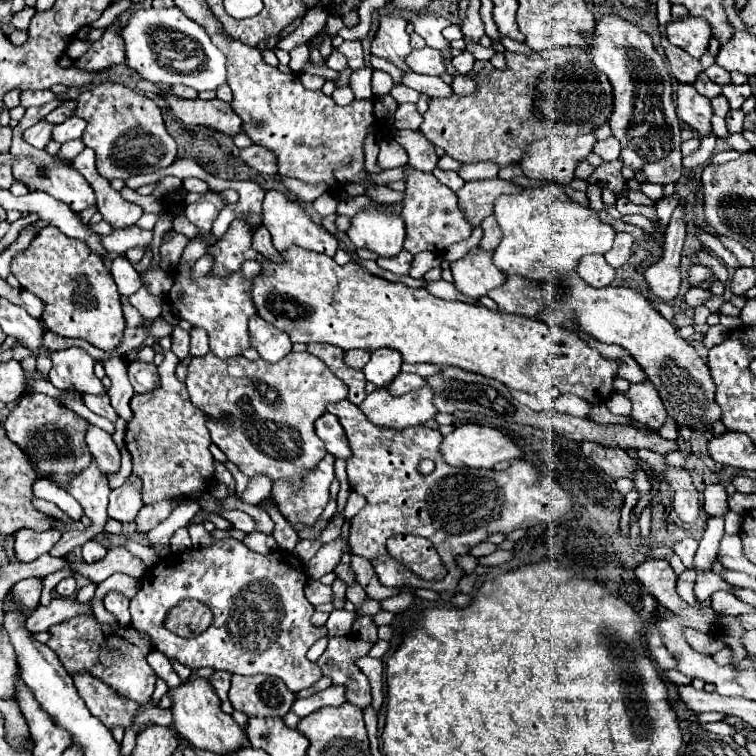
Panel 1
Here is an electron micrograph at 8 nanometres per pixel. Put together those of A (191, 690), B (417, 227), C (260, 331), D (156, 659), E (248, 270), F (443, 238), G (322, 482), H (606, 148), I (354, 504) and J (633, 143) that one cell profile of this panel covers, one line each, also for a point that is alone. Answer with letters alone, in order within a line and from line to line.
A
B F
C
D
E
G
H
I
J

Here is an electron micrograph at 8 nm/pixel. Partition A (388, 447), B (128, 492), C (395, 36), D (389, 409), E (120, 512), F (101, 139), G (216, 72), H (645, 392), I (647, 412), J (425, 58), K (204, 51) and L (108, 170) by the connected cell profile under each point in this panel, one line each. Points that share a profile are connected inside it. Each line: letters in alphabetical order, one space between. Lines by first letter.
A
B E
C
D
F L
G K
H I
J

